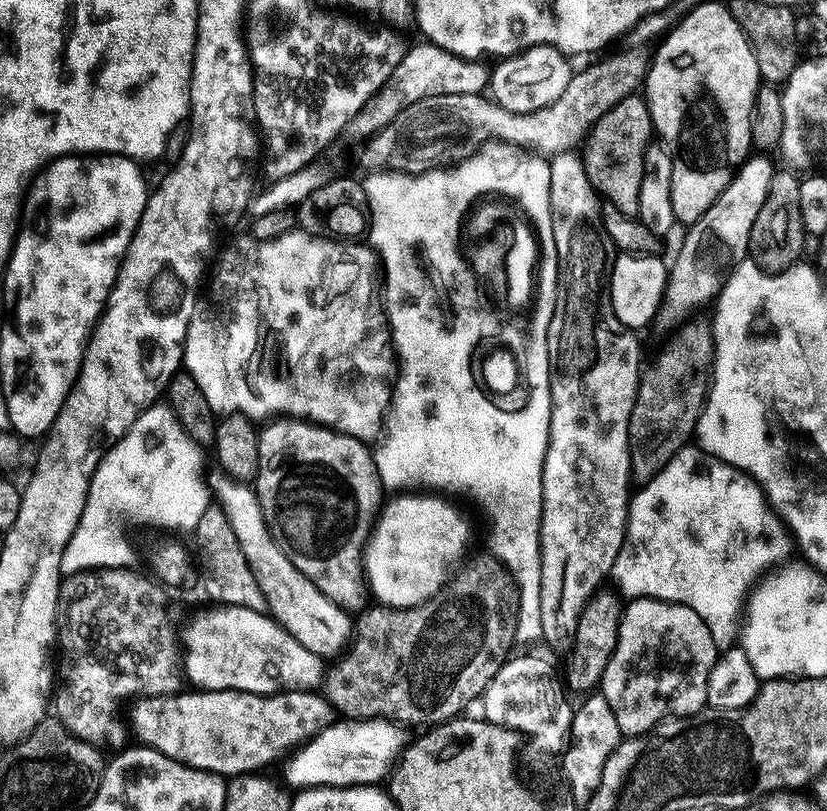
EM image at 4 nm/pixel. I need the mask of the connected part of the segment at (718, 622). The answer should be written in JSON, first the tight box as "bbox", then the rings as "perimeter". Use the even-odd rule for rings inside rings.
{"bbox":[610,446,790,646],"perimeter":[[[686,446],[682,450],[678,450],[678,454],[674,454],[674,458],[670,458],[668,465],[661,472],[657,472],[641,488],[644,489],[637,496],[635,493],[631,497],[628,506],[628,531],[623,544],[620,546],[620,553],[610,571],[611,579],[616,579],[616,584],[620,587],[619,595],[624,598],[649,596],[652,600],[665,600],[671,604],[690,606],[690,610],[694,610],[694,614],[698,614],[698,618],[702,618],[702,622],[706,622],[706,626],[710,630],[710,638],[714,638],[714,642],[718,646],[731,645],[737,639],[738,625],[741,623],[742,613],[745,611],[746,601],[750,596],[750,589],[767,573],[764,571],[771,564],[777,563],[776,565],[779,565],[781,563],[779,560],[788,552],[790,536],[785,525],[780,517],[774,514],[774,509],[769,504],[763,487],[757,484],[748,473],[742,471],[741,468],[735,468],[718,458],[714,458],[709,452],[703,452],[698,446]]]}

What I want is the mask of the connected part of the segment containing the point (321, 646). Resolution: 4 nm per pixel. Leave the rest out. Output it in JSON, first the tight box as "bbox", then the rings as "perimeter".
{"bbox":[222,498,353,658],"perimeter":[[[255,498],[223,501],[222,507],[226,522],[230,522],[230,530],[234,530],[234,538],[238,538],[238,546],[242,546],[242,554],[246,554],[246,562],[258,584],[258,593],[268,603],[267,611],[272,619],[295,640],[302,642],[306,650],[321,658],[335,657],[345,647],[352,633],[353,617],[339,604],[326,598],[326,594],[314,586],[311,578],[302,574],[302,570],[298,570],[298,566],[294,566],[294,562],[282,554],[278,542],[274,542],[266,526],[262,506]]]}

